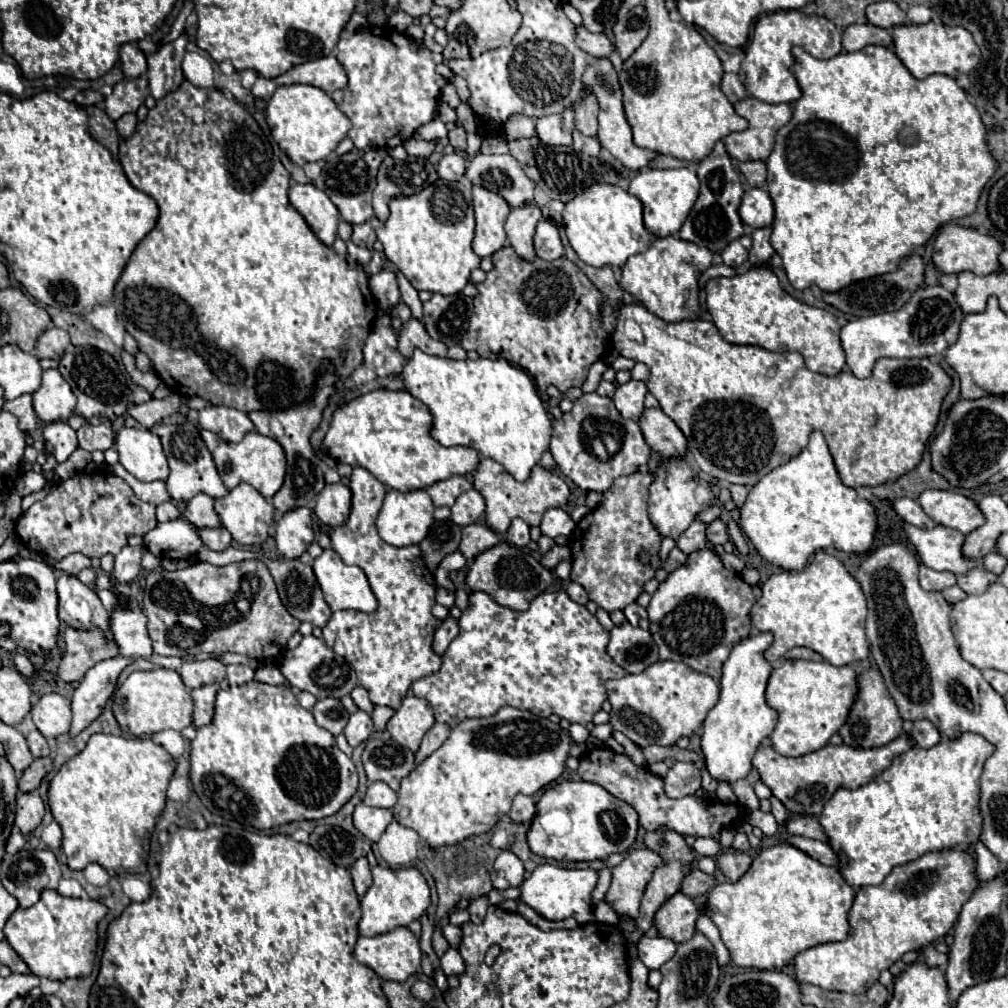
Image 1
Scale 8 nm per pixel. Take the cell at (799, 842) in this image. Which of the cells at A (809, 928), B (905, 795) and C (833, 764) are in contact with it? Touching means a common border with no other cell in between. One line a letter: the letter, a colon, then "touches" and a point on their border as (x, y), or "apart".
A: touches (808, 855)
B: touches (834, 853)
C: apart

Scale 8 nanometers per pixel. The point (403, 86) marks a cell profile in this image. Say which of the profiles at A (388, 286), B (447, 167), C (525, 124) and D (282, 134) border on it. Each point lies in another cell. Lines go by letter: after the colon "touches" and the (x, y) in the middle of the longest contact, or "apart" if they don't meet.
A: apart
B: apart
C: apart
D: touches (346, 117)

